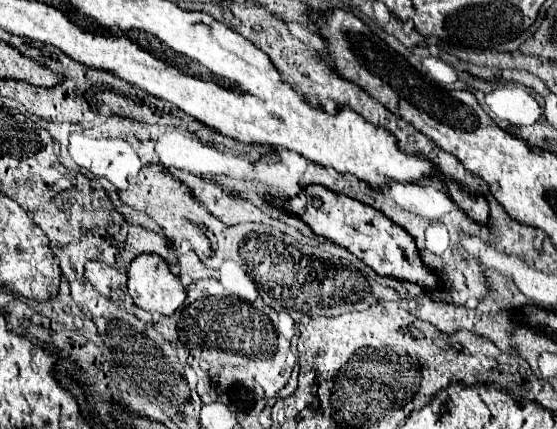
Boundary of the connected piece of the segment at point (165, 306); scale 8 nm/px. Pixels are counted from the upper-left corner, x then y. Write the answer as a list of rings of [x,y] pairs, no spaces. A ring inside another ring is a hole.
[[[139,254],[127,270],[127,290],[133,302],[151,312],[171,316],[187,298],[185,288],[157,254]]]

